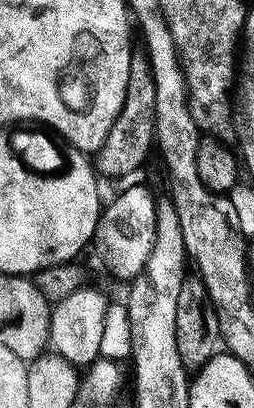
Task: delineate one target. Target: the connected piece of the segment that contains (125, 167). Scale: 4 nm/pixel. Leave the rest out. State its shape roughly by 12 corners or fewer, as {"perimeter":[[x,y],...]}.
{"perimeter":[[136,51],[128,95],[94,166],[106,179],[136,172],[155,146],[157,85]]}

